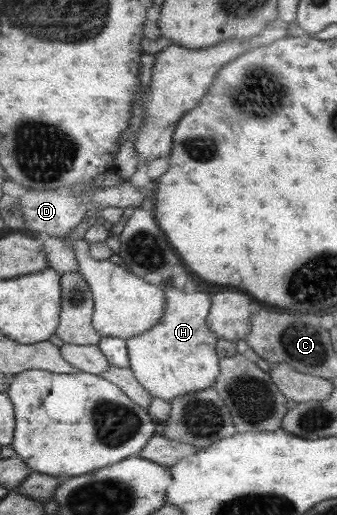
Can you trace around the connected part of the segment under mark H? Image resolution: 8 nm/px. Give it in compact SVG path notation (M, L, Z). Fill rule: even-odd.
M162 287L166 294L165 314L158 326L127 341L136 379L154 398L172 400L213 387L221 375L221 357L217 353L218 336L209 325L213 306L208 293L184 293L176 287Z

